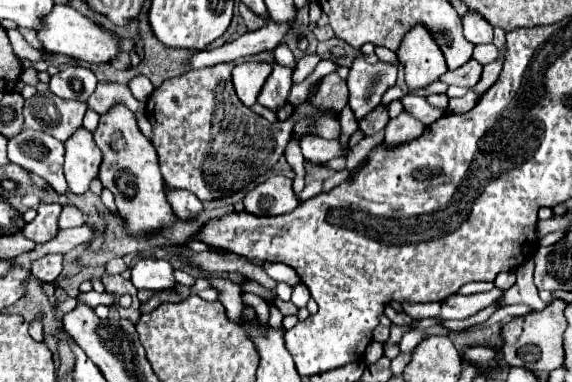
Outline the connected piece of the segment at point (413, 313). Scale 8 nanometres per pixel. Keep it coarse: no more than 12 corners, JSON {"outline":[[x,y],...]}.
{"outline":[[410,303],[402,309],[412,319],[438,317],[440,303]]}

